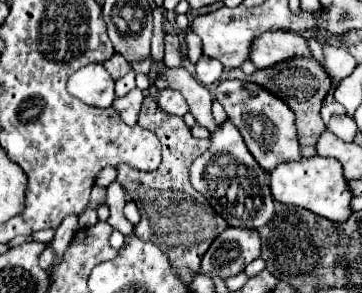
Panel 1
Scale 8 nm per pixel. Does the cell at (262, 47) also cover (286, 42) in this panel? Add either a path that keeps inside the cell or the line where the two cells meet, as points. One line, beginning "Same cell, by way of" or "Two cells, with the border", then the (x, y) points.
Same cell, by way of (274, 45)

